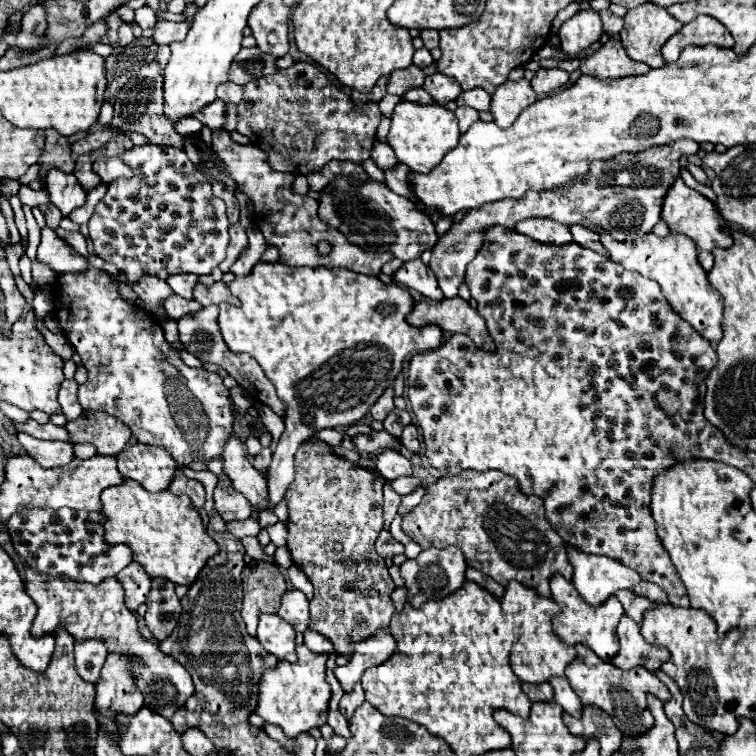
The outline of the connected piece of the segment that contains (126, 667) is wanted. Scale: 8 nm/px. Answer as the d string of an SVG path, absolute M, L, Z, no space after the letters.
M120 652L108 654L96 684L94 708L98 712L114 718L118 712L134 714L142 708L144 696L134 684L134 664L138 664L136 656L122 656Z

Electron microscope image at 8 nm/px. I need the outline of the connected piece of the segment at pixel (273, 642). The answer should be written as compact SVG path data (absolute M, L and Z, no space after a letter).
M278 614L260 616L256 638L278 660L288 660L288 662L296 660L296 652L294 652L296 632Z

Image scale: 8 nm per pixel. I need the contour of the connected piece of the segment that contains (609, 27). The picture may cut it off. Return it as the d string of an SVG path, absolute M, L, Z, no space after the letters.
M600 10L600 18L602 18L606 34L618 34L622 30L622 26L624 26L622 18L614 16L610 10Z

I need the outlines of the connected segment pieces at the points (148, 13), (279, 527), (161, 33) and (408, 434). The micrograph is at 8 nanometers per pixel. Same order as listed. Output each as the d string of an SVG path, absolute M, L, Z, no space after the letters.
M142 6L142 8L138 8L136 10L136 24L140 26L140 28L152 28L154 24L156 24L156 14L154 14L154 10L150 8L150 6Z
M276 522L272 526L266 528L268 534L270 534L270 540L276 544L276 546L284 546L286 544L286 524L284 522Z
M158 22L152 38L156 44L172 44L184 40L188 28L190 28L188 22Z
M408 424L406 428L404 428L404 432L402 432L402 436L400 436L400 442L408 448L408 450L412 450L412 452L420 452L420 440L418 440L418 428L414 426L414 424Z

